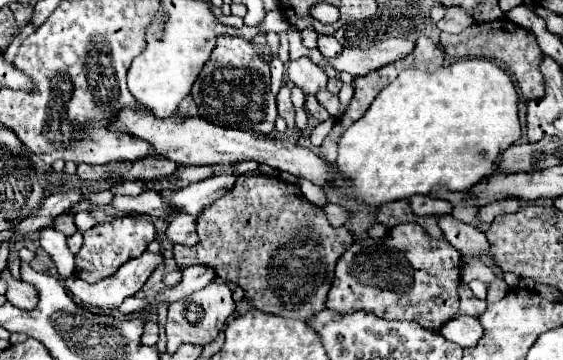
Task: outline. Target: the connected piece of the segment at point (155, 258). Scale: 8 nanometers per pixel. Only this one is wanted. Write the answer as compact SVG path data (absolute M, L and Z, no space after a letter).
M144 251L140 257L136 257L136 259L132 259L132 261L128 261L128 263L124 263L114 275L110 275L110 277L106 277L104 281L98 281L98 283L86 283L86 281L80 281L78 277L68 277L66 279L66 287L70 289L70 293L82 303L82 305L86 305L86 307L90 307L92 311L114 311L114 309L118 309L120 305L122 305L122 301L124 299L128 299L128 297L132 297L132 295L136 295L140 289L142 289L142 285L146 283L146 279L150 277L150 273L156 269L156 265L162 261L162 255L160 253L150 253L150 251Z

